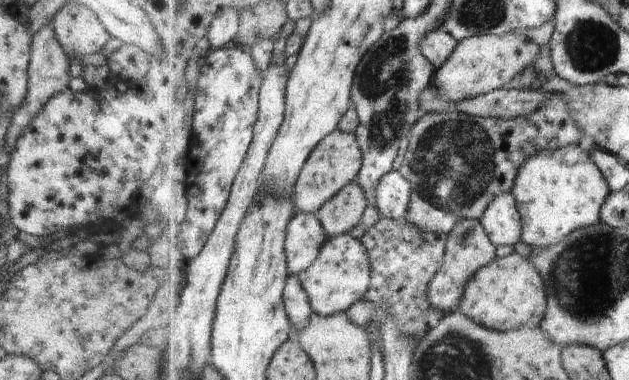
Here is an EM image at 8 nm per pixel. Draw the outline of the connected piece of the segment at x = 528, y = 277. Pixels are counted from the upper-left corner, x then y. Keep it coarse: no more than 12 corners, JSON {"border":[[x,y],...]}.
{"border":[[514,252],[471,279],[459,310],[510,331],[542,326],[549,293]]}

